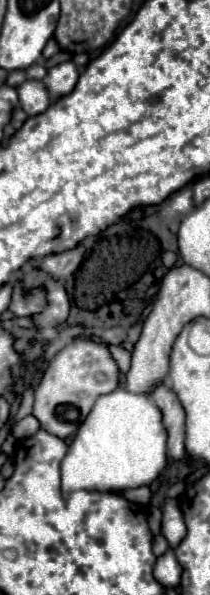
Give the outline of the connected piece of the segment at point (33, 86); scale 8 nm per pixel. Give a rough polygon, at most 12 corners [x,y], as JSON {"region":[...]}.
{"region":[[41,81],[17,87],[27,117],[43,113],[51,97]]}

